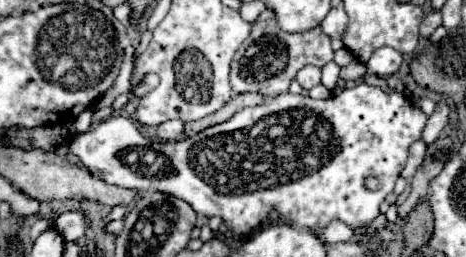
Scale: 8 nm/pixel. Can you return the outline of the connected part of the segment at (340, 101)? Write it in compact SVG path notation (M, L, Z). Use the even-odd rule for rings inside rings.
M359 82L355 88L349 88L349 90L343 90L343 94L339 96L333 96L333 98L325 98L325 100L313 100L311 96L303 96L303 94L279 94L277 98L269 98L265 100L263 104L259 106L253 106L253 108L243 108L241 112L237 112L231 120L225 120L221 124L215 124L195 136L189 136L181 142L151 142L147 140L145 136L141 136L141 132L133 126L133 120L129 118L123 118L123 116L115 116L115 118L109 118L105 122L101 122L95 130L87 130L85 134L77 134L73 136L71 140L71 152L81 158L81 162L89 168L89 172L101 180L105 180L107 184L115 184L115 186L121 186L121 188L131 188L131 190L137 190L137 192L145 192L149 188L157 190L157 192L163 192L163 194L169 194L169 196L175 196L179 200L185 200L187 204L191 204L191 208L197 212L197 214L203 214L207 218L211 216L219 216L225 226L235 232L235 234L247 234L255 228L261 226L261 222L269 216L271 210L277 210L281 214L281 218L289 220L295 228L303 228L303 230L311 230L315 234L321 234L321 230L333 222L333 220L341 220L345 222L351 230L355 228L361 228L361 226L367 226L371 224L377 216L379 216L379 206L381 202L385 200L387 194L393 192L393 186L401 174L401 170L405 168L405 162L407 162L407 156L409 156L409 146L421 138L421 132L423 132L423 126L427 122L427 116L423 114L421 108L417 108L411 100L407 100L401 92L393 90L393 92L383 92L381 88L375 88L375 86L369 86L365 82ZM367 176L375 176L381 180L381 190L379 192L369 192L365 190L363 186L363 180Z

